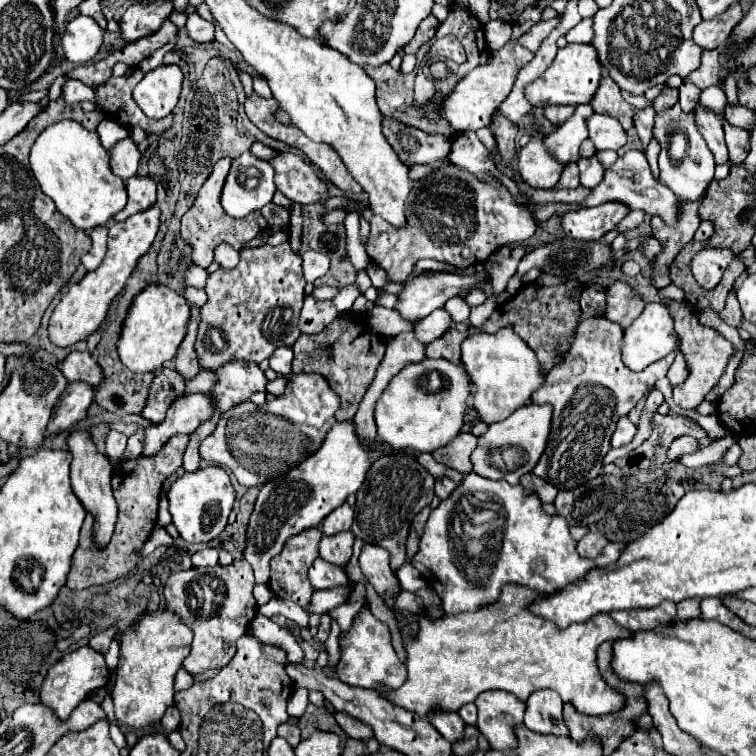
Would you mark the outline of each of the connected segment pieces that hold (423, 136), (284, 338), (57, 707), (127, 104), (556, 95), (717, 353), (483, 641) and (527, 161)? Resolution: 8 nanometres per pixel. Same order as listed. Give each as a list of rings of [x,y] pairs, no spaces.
[[[382,116],[382,126],[388,144],[408,166],[432,164],[434,160],[446,158],[450,154],[450,140],[444,136],[422,132],[390,116]]]
[[[284,242],[280,246],[258,246],[258,248],[244,248],[240,252],[240,262],[232,270],[218,268],[208,276],[206,294],[208,302],[200,308],[200,326],[196,338],[196,356],[198,364],[204,370],[218,370],[226,362],[256,362],[260,364],[264,358],[270,358],[280,344],[292,346],[300,336],[298,330],[298,316],[304,300],[304,286],[306,280],[302,276],[302,258],[292,252],[290,244]]]
[[[80,646],[68,654],[64,654],[46,674],[42,686],[40,686],[40,702],[44,706],[48,706],[62,722],[68,720],[68,716],[72,714],[72,710],[84,702],[94,690],[102,688],[108,684],[110,678],[110,670],[104,662],[104,656],[96,650],[92,650],[90,646]]]
[[[132,66],[128,68],[126,76],[110,78],[108,82],[94,88],[96,102],[106,114],[110,114],[112,120],[126,128],[140,126],[148,134],[162,134],[172,128],[174,116],[170,114],[164,120],[152,120],[138,108],[132,98],[132,88],[142,80],[142,76],[144,72],[138,66]]]
[[[568,44],[566,48],[558,50],[554,64],[532,84],[526,88],[528,100],[536,108],[544,108],[548,104],[582,104],[590,102],[596,94],[596,88],[602,80],[602,64],[598,58],[598,52],[592,44]]]
[[[668,302],[668,306],[670,306],[670,314],[674,316],[674,322],[676,322],[676,334],[680,338],[680,352],[684,354],[688,372],[690,372],[682,384],[674,386],[674,402],[676,402],[676,406],[680,406],[684,410],[692,410],[718,384],[730,358],[736,354],[736,348],[732,342],[724,340],[724,336],[720,336],[720,332],[716,332],[714,328],[700,324],[698,314],[692,310],[692,306],[688,302]]]
[[[506,584],[500,590],[500,598],[492,604],[484,604],[474,612],[460,614],[442,614],[440,618],[430,618],[426,612],[418,612],[416,624],[418,632],[402,632],[404,650],[408,652],[406,668],[408,680],[400,688],[386,688],[386,700],[402,706],[420,716],[428,716],[430,712],[458,712],[464,704],[474,702],[484,690],[504,690],[514,694],[518,700],[528,700],[528,696],[540,688],[556,690],[564,702],[572,702],[578,712],[584,714],[608,714],[622,708],[622,694],[612,690],[600,676],[596,666],[596,648],[604,640],[628,638],[630,632],[620,628],[610,614],[594,616],[582,624],[570,624],[564,632],[560,632],[552,622],[534,616],[528,612],[528,604],[538,598],[536,592],[528,592],[528,588],[520,588],[514,584]]]
[[[532,136],[530,142],[520,148],[516,164],[524,182],[534,188],[554,188],[562,174],[562,164],[546,152],[542,136]]]

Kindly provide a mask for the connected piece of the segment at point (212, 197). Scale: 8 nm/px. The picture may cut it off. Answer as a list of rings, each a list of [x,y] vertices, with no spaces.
[[[226,156],[222,160],[216,162],[212,174],[208,176],[208,180],[204,182],[204,186],[200,188],[198,196],[196,196],[196,202],[194,206],[182,216],[182,228],[180,228],[180,234],[184,236],[184,240],[188,240],[188,244],[192,244],[194,248],[194,254],[192,254],[192,260],[206,268],[210,266],[210,262],[214,260],[214,248],[222,242],[228,242],[230,246],[234,246],[236,250],[242,250],[252,238],[256,238],[262,230],[268,228],[264,216],[260,212],[256,212],[256,220],[236,220],[236,218],[230,218],[222,204],[220,204],[220,192],[222,192],[222,186],[224,186],[224,180],[228,176],[228,170],[230,170],[230,164],[232,164],[232,156]]]

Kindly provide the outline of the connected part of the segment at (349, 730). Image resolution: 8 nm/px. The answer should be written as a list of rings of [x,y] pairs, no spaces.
[[[334,712],[334,718],[336,718],[336,722],[340,724],[340,728],[342,728],[350,738],[362,740],[362,738],[370,738],[370,736],[372,736],[372,728],[368,728],[364,722],[352,718],[352,716],[346,714],[346,712]]]

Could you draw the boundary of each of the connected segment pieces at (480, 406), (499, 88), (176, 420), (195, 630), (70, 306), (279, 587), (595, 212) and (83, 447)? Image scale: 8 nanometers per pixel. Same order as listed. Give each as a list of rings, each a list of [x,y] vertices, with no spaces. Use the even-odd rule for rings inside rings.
[[[508,326],[500,328],[494,334],[476,332],[470,334],[462,342],[462,364],[468,368],[476,392],[474,392],[474,408],[480,420],[492,424],[508,418],[514,410],[528,404],[532,394],[546,382],[546,376],[540,368],[536,352],[528,348],[528,344]]]
[[[510,40],[504,48],[496,50],[488,64],[474,68],[472,72],[468,72],[468,76],[464,76],[456,88],[450,92],[450,96],[444,100],[442,104],[442,112],[448,118],[450,126],[458,132],[466,132],[466,130],[476,130],[476,128],[486,128],[492,124],[494,112],[496,108],[506,100],[506,96],[510,94],[516,76],[520,72],[522,66],[526,66],[530,60],[534,58],[532,52],[528,52],[524,46],[520,46],[518,42]]]
[[[206,392],[176,398],[168,408],[166,420],[152,428],[146,428],[144,454],[146,456],[156,454],[162,448],[162,444],[174,434],[192,434],[202,422],[214,416],[212,404],[214,400]]]
[[[234,560],[230,566],[218,564],[214,568],[208,566],[174,572],[166,580],[166,610],[180,616],[180,620],[194,634],[190,654],[184,660],[184,668],[190,674],[200,674],[208,668],[222,668],[232,660],[236,652],[236,640],[248,630],[252,618],[256,616],[256,600],[252,596],[252,588],[252,566],[244,560]]]
[[[154,204],[148,210],[132,214],[124,222],[110,222],[108,224],[108,252],[104,262],[94,272],[88,272],[78,284],[70,286],[70,290],[62,296],[60,304],[54,308],[50,316],[50,340],[58,346],[70,346],[78,340],[88,338],[106,318],[112,300],[124,290],[136,262],[150,250],[158,230],[160,230],[160,208]]]
[[[308,528],[296,536],[292,536],[284,544],[284,550],[270,560],[270,582],[268,582],[268,586],[270,586],[272,594],[278,598],[284,598],[284,600],[292,600],[298,606],[302,606],[304,610],[310,608],[310,598],[314,594],[314,588],[308,580],[308,568],[318,558],[320,536],[322,536],[322,532],[318,528]]]
[[[606,202],[594,208],[578,208],[562,214],[562,228],[568,238],[574,240],[600,240],[606,232],[614,230],[630,208],[622,202]]]
[[[87,431],[72,432],[66,438],[66,444],[68,444],[68,452],[72,454],[72,490],[80,498],[84,508],[94,514],[94,540],[98,548],[104,548],[118,520],[118,510],[112,496],[112,488],[110,488],[112,462],[106,454],[100,454],[100,450],[96,448],[92,440],[92,435]]]

